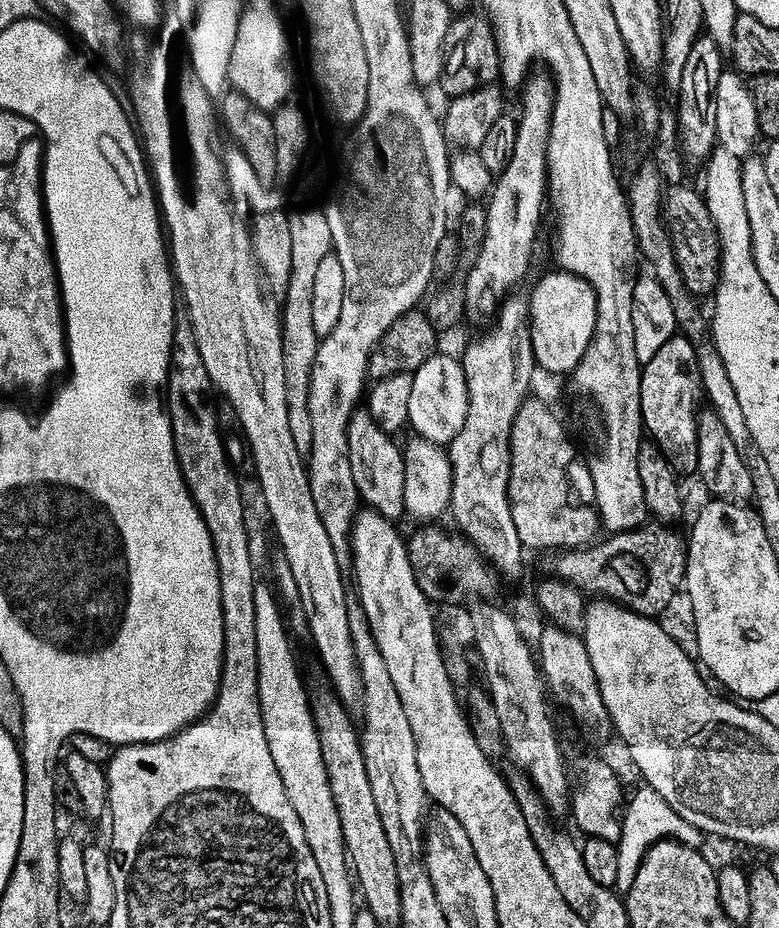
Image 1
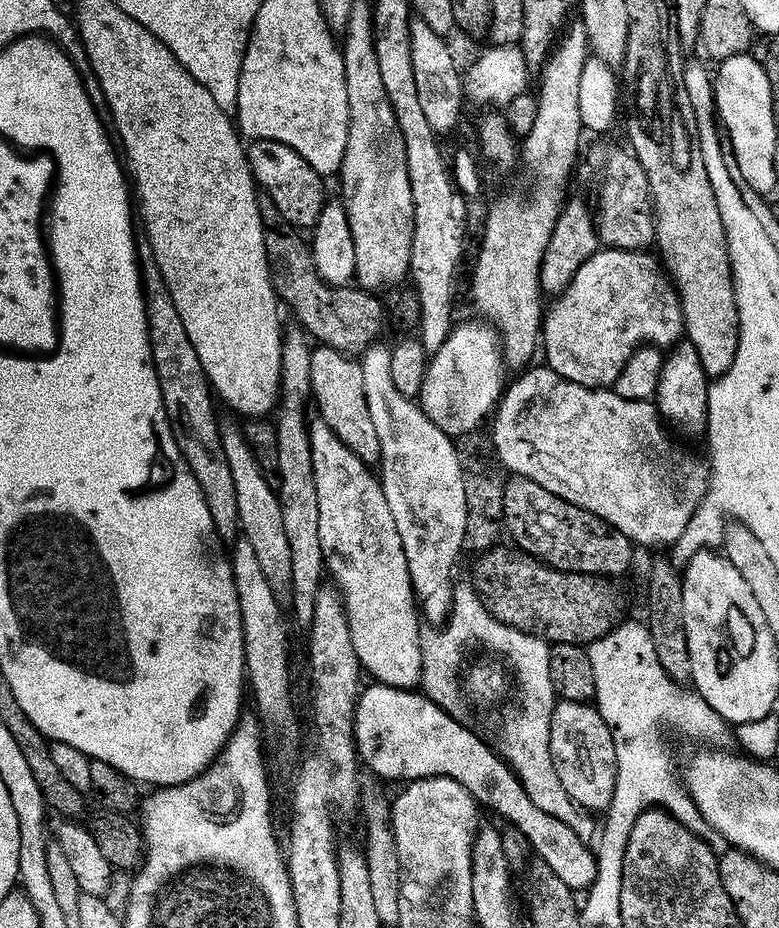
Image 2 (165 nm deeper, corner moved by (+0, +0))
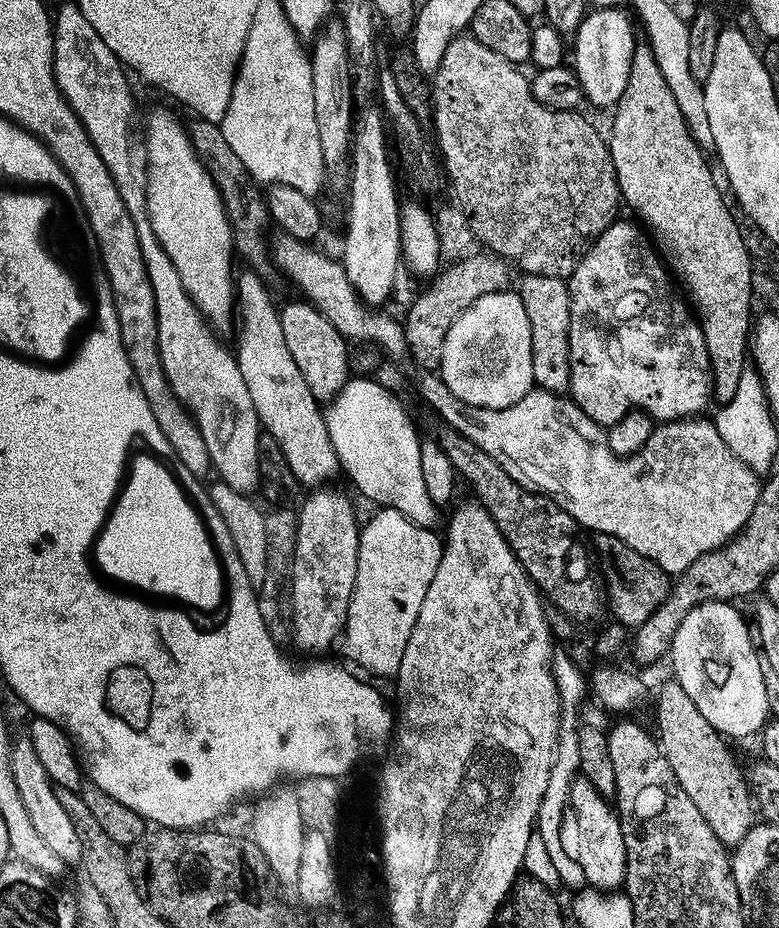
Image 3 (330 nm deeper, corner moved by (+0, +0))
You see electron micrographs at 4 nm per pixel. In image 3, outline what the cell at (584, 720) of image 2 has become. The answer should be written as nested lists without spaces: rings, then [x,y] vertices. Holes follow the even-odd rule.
[[[585,778],[575,779],[570,786],[567,812],[561,828],[564,850],[582,866],[586,885],[605,890],[616,890],[623,885],[628,867],[620,817],[613,805]]]

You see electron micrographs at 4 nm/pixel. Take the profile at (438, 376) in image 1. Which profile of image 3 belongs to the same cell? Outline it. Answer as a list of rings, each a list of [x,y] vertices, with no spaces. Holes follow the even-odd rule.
[[[505,290],[486,294],[460,313],[446,334],[446,346],[442,346],[442,362],[438,375],[444,379],[454,398],[462,398],[462,402],[470,402],[470,406],[479,408],[514,406],[518,398],[532,391],[534,366],[530,346],[530,318],[526,316],[526,306],[522,304],[519,291]]]

